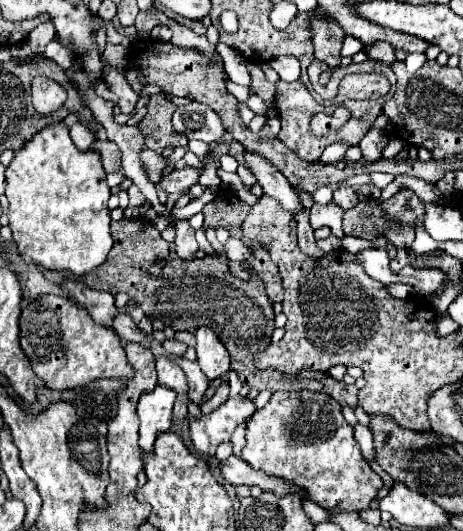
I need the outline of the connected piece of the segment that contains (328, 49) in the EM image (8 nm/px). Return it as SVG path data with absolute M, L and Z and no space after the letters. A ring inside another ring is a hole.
M316 18L312 20L312 40L314 48L318 50L318 60L324 62L330 70L340 66L340 50L344 42L344 30L330 18Z

